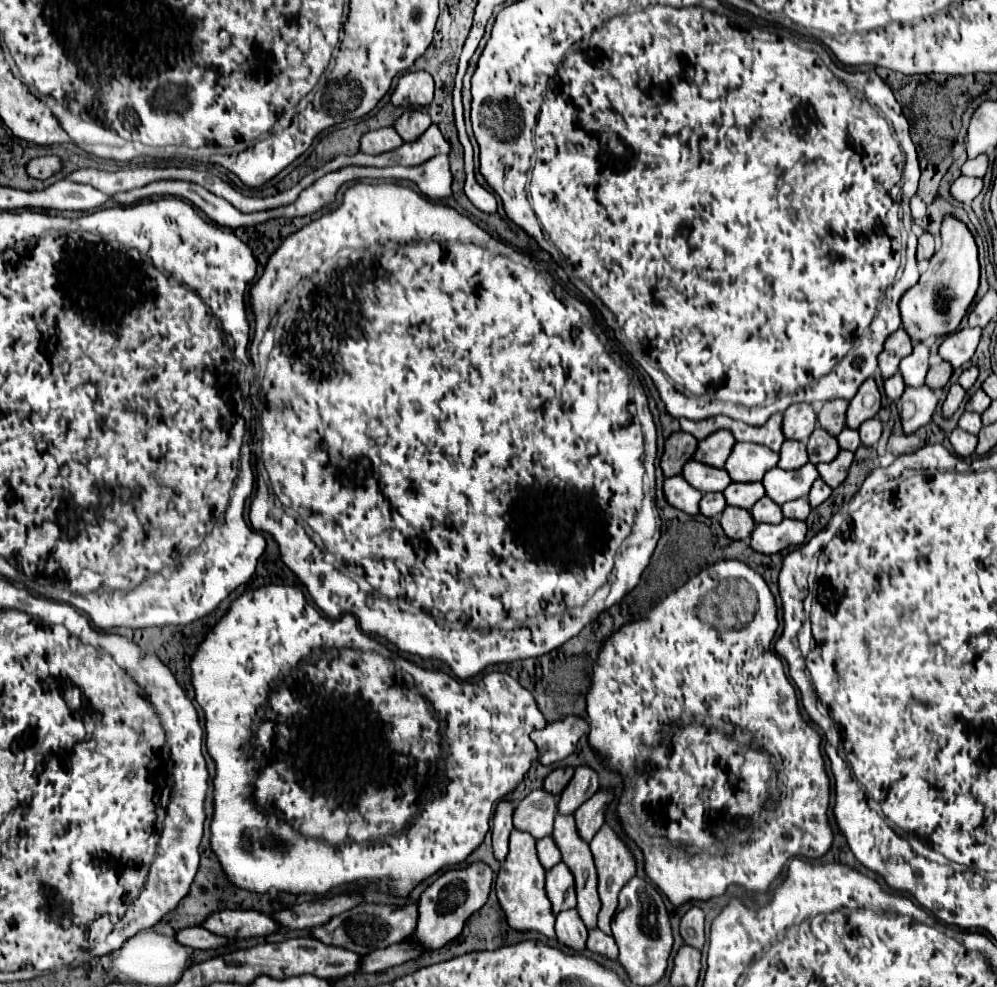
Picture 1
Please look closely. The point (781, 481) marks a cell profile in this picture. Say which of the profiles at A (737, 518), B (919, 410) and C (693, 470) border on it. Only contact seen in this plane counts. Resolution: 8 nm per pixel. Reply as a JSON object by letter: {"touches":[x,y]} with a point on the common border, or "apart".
{"A":"apart","B":"apart","C":"apart"}

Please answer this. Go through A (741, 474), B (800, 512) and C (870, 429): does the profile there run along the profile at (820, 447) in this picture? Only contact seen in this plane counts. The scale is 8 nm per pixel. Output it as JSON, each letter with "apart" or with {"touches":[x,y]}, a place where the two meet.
{"A":"apart","B":"apart","C":"apart"}

